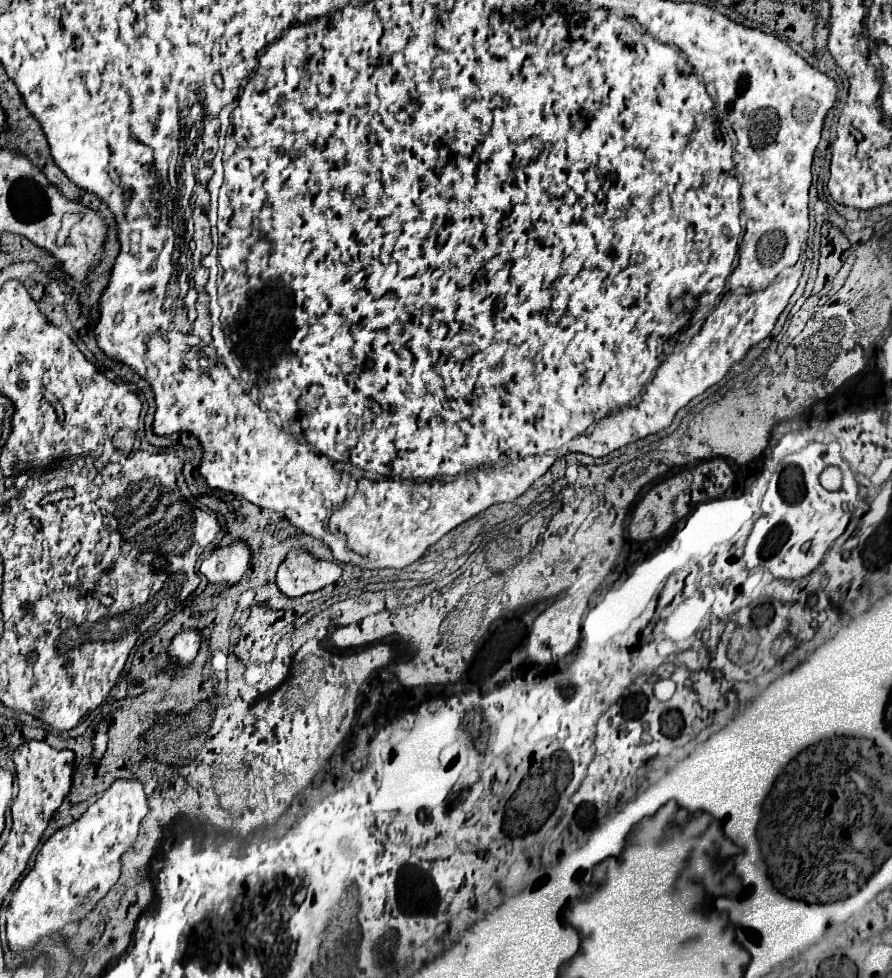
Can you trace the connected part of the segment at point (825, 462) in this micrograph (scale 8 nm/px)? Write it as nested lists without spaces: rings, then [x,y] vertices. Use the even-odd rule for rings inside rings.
[[[810,442],[804,450],[786,454],[776,466],[762,500],[762,516],[754,522],[752,534],[746,542],[744,562],[748,568],[766,566],[774,578],[796,580],[808,576],[824,558],[830,544],[846,530],[854,512],[858,496],[858,482],[840,454],[840,444]],[[836,464],[844,472],[844,486],[838,492],[828,492],[820,486],[820,472]]]

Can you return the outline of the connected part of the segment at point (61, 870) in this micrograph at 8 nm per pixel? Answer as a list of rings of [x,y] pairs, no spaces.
[[[114,782],[102,798],[98,798],[80,820],[72,822],[70,826],[60,828],[52,834],[46,844],[40,848],[36,856],[34,868],[26,874],[20,886],[14,890],[8,910],[6,910],[6,932],[8,932],[8,946],[14,954],[22,950],[34,948],[40,938],[58,936],[68,922],[80,922],[86,918],[90,910],[108,894],[108,890],[116,884],[120,876],[120,856],[132,848],[138,836],[138,828],[142,818],[148,814],[148,800],[144,794],[144,786],[140,782]]]

